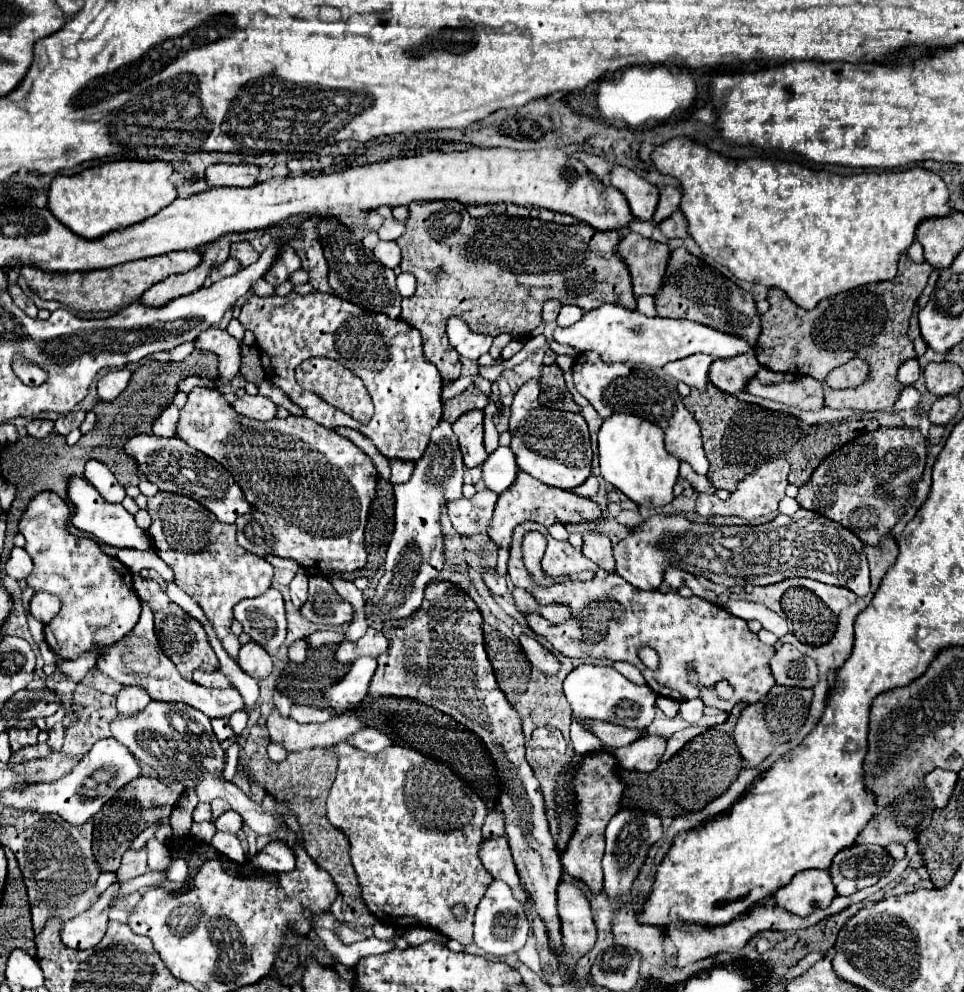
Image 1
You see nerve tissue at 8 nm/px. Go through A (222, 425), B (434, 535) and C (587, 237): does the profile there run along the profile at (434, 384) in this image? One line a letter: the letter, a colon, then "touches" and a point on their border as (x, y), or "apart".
A: touches (317, 423)
B: touches (429, 441)
C: touches (423, 348)

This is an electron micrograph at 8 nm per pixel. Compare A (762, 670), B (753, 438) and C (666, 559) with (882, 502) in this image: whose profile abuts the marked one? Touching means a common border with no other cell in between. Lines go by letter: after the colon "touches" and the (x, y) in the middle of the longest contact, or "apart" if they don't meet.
A: apart
B: touches (834, 451)
C: touches (835, 521)

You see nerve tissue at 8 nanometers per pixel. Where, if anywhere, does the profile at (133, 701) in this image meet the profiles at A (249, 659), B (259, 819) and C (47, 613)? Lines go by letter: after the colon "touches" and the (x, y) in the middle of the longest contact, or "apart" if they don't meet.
A: apart
B: touches (134, 713)
C: apart

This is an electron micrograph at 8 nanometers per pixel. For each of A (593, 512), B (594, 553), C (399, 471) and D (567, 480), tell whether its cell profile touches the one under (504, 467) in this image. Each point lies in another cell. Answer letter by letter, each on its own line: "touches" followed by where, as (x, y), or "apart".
A: touches (512, 483)
B: apart
C: apart
D: touches (515, 457)

